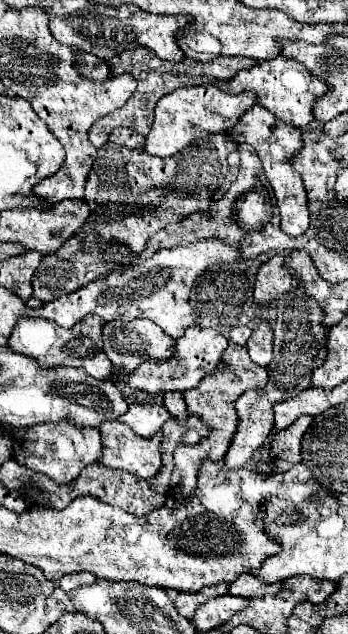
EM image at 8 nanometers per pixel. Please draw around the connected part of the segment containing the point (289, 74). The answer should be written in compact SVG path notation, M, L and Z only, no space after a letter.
M278 55L276 59L270 61L260 61L248 71L240 71L234 79L230 81L220 81L218 87L222 91L228 91L230 95L242 93L242 91L254 91L260 99L260 105L266 107L270 113L274 113L278 119L296 125L298 129L308 127L312 119L312 107L316 99L320 99L328 91L328 83L322 79L316 79L302 63L288 59L284 55Z

